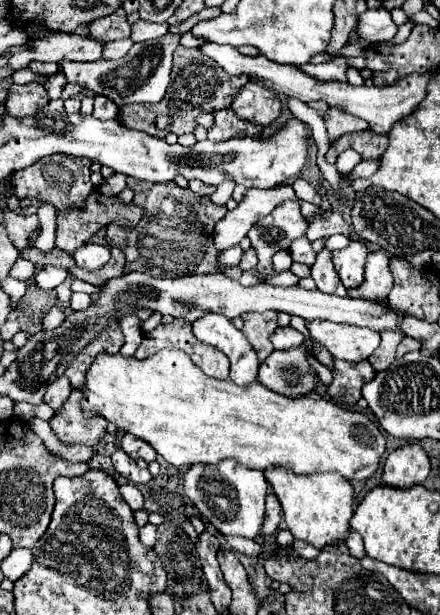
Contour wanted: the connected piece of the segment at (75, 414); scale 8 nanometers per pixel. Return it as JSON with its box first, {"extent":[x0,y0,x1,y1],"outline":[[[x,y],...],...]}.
{"extent":[49,390,107,448],"outline":[[[73,390],[69,400],[63,404],[61,410],[55,412],[49,424],[63,444],[85,444],[93,448],[105,436],[107,420],[101,416],[81,416],[81,398],[83,392]]]}

